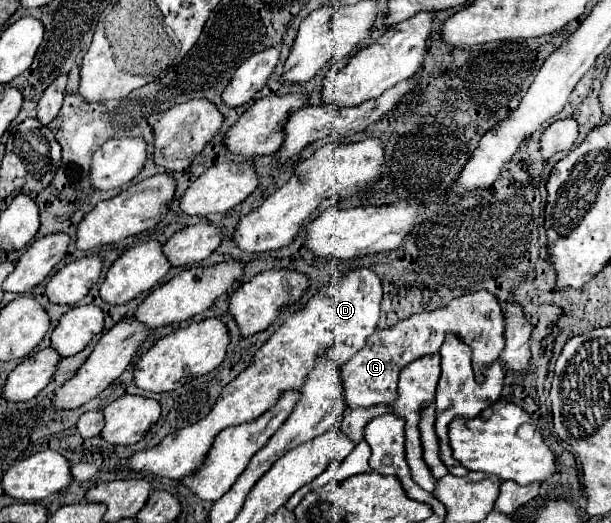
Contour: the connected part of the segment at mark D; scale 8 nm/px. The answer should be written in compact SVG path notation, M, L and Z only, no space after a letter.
M361 268L349 272L337 284L327 284L321 289L305 304L303 310L289 316L283 326L277 328L269 342L257 350L249 368L223 388L223 394L207 418L169 434L155 448L135 452L127 460L129 468L135 472L149 472L175 480L193 476L203 466L203 460L207 458L207 452L211 450L211 444L221 430L231 428L233 424L257 420L257 416L267 412L267 408L271 408L271 404L275 404L275 400L279 400L287 388L303 388L307 372L311 372L315 362L331 348L334 349L339 366L351 360L363 348L363 344L367 344L367 338L377 328L383 294L381 282L369 268Z

